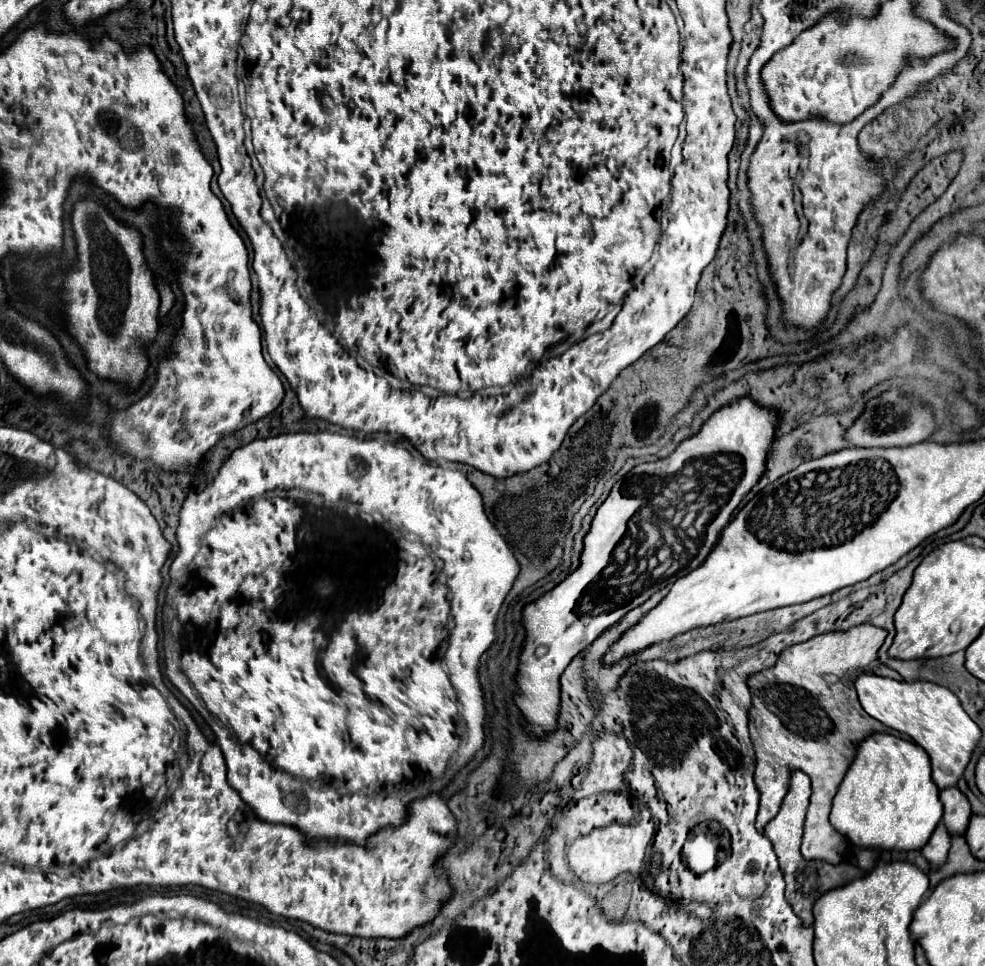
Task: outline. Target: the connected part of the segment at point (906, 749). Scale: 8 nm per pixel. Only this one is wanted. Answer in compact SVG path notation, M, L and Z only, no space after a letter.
M873 734L859 744L857 756L845 774L831 808L831 824L855 846L881 850L919 850L929 840L933 828L939 824L943 806L939 802L939 788L931 780L931 764L927 752L907 740L891 734Z

